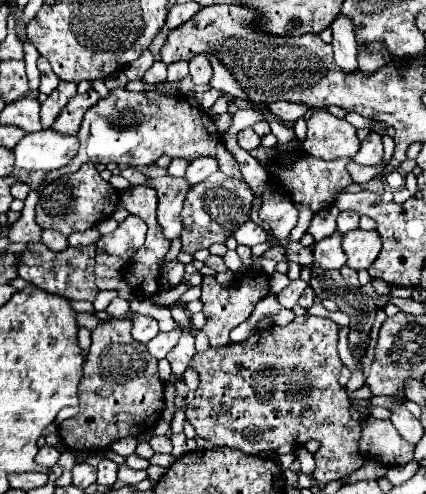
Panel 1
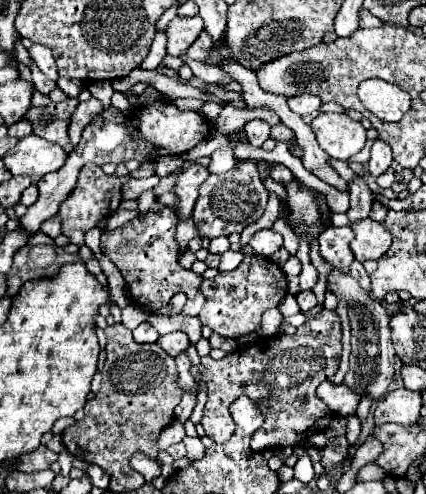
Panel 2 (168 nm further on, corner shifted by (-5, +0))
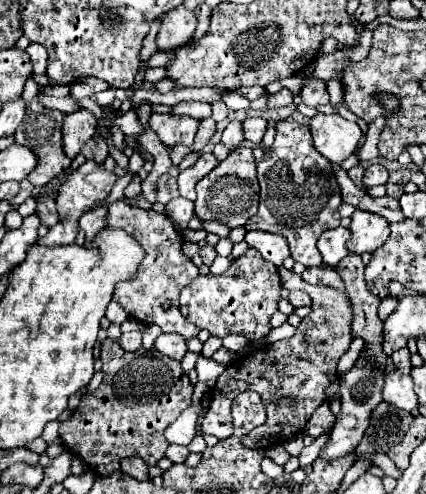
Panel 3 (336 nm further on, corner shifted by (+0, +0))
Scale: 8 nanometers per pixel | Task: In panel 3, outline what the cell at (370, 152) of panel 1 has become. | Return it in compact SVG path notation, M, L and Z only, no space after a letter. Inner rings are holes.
M371 164L371 166L367 166L365 176L363 176L363 184L367 188L375 186L375 184L387 184L387 180L389 180L389 172L385 170L383 164Z

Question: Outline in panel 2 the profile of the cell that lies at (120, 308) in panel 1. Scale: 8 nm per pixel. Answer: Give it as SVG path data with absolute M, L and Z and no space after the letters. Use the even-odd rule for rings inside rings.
M128 304L122 310L122 324L130 330L134 330L140 322L146 322L146 320L148 320L148 312L136 304Z

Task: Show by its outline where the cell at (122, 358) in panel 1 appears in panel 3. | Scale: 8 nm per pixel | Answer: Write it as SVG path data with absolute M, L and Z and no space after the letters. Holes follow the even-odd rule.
M107 338L105 342L103 342L103 346L101 346L101 362L103 362L103 382L101 382L101 386L95 390L95 392L87 392L87 394L83 394L81 396L81 404L79 404L79 408L75 410L75 414L67 420L67 422L61 422L61 428L59 428L59 438L63 440L63 444L73 452L73 454L77 454L77 456L81 456L81 460L87 464L87 468L91 470L91 472L95 472L97 476L109 476L109 474L113 474L113 472L121 472L121 460L123 458L131 458L131 456L139 456L139 458L143 458L145 462L147 462L147 466L155 466L163 456L165 456L165 450L167 450L167 440L165 440L165 436L163 436L163 430L173 422L173 420L177 420L177 416L191 404L191 394L193 394L193 386L189 384L189 378L187 378L187 374L183 372L183 368L181 368L181 364L177 362L177 360L169 360L167 356L161 356L161 352L157 352L155 348L141 348L141 350L137 350L137 352L127 352L127 350L123 350L121 348L121 344L117 342L117 340L111 340L111 338Z

